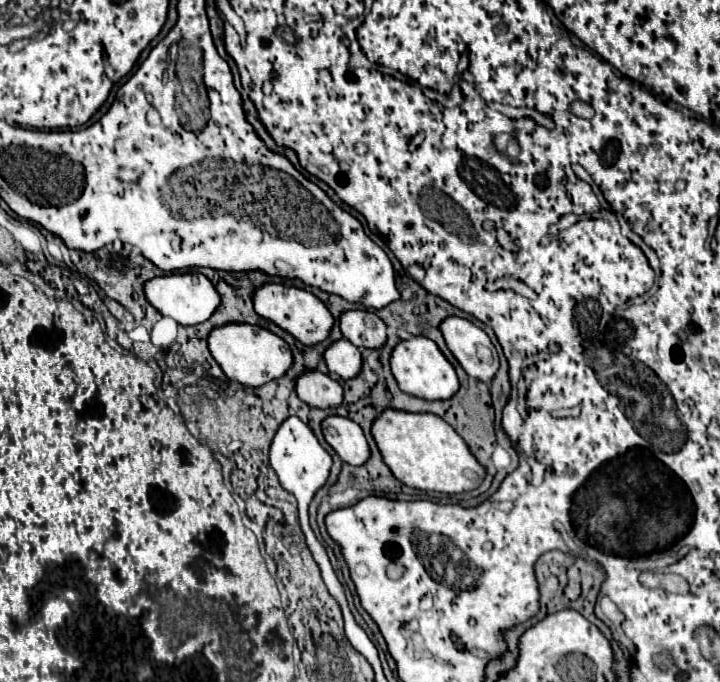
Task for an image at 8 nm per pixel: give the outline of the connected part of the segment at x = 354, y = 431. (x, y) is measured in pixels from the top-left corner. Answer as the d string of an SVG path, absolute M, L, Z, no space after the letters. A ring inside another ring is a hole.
M329 416L323 420L321 426L325 440L333 446L333 450L339 454L343 462L351 466L363 466L369 460L371 448L359 424L355 424L349 418Z

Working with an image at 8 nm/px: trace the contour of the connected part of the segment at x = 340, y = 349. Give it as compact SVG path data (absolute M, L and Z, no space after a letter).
M345 338L327 348L325 362L327 362L329 372L341 380L351 380L359 376L363 368L363 358L361 358L359 348L355 348Z

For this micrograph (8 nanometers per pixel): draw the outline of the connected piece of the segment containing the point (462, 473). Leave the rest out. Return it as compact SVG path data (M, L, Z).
M389 408L375 420L371 432L385 464L391 468L395 478L409 488L461 494L475 490L487 476L487 470L473 456L465 440L435 414L395 412Z

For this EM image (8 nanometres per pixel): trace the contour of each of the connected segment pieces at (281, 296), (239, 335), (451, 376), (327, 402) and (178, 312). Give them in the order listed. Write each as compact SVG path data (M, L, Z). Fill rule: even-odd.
M265 284L255 290L253 304L255 304L255 312L259 316L275 322L279 328L287 330L297 342L301 342L303 346L309 346L309 348L327 340L329 332L333 328L333 322L335 322L333 314L327 310L327 306L317 296L313 296L311 292L307 292L303 288L295 288L295 286Z
M229 324L209 334L209 350L229 380L249 388L259 388L271 380L279 380L293 364L293 352L285 340L261 326Z
M415 336L395 346L391 354L391 372L405 394L423 400L451 400L459 390L459 380L453 364L443 356L437 344L433 340L427 340L425 336Z
M307 370L301 378L297 378L297 396L311 404L313 408L337 408L343 402L343 388L337 380L317 370Z
M169 274L153 278L145 284L145 296L161 316L169 316L181 326L195 326L209 320L215 308L221 304L219 292L203 274Z

